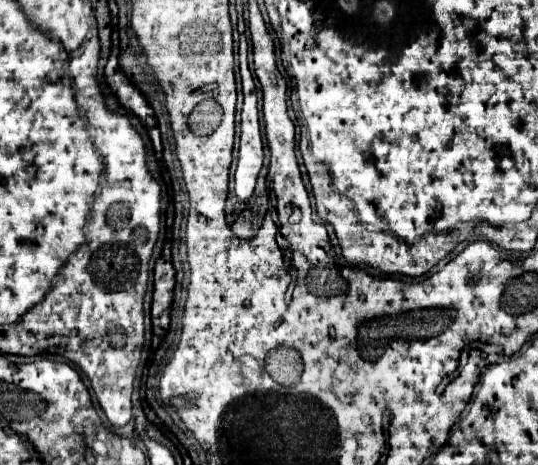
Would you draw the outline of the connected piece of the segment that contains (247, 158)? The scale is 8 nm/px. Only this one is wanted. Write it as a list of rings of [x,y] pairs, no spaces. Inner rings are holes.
[[[240,39],[240,75],[242,75],[242,93],[244,93],[244,107],[242,107],[242,133],[240,133],[240,151],[238,151],[238,169],[236,169],[236,197],[238,201],[248,201],[256,177],[262,169],[264,151],[262,151],[262,135],[260,135],[260,121],[258,121],[258,107],[256,107],[256,87],[254,79],[248,71],[246,63],[246,43]]]

